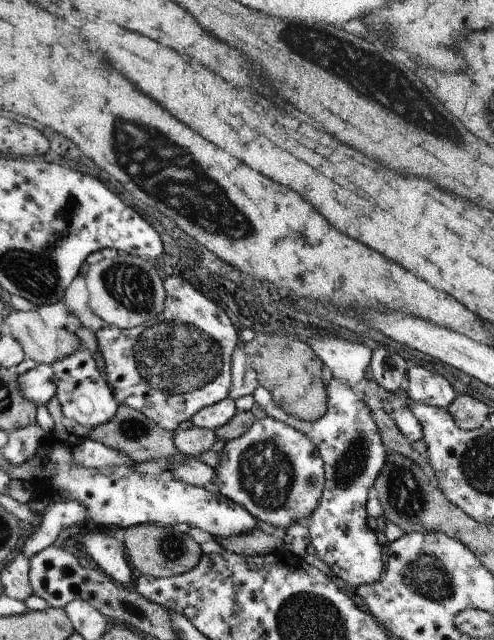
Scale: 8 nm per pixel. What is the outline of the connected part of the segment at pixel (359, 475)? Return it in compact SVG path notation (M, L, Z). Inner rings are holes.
M332 377L327 383L327 401L326 412L314 422L306 422L303 420L296 420L293 416L288 416L285 410L282 410L274 400L273 393L268 392L266 388L259 386L252 392L252 398L258 403L268 417L274 418L289 424L292 428L298 429L304 436L309 437L315 445L317 445L318 452L321 453L322 460L325 465L325 477L328 481L325 484L325 492L321 496L321 502L318 503L318 508L310 515L309 519L302 523L308 528L310 534L310 542L316 549L316 557L326 562L330 566L330 570L334 576L342 578L348 586L355 590L364 584L372 584L374 580L380 578L382 574L382 548L378 544L376 534L368 528L368 514L366 514L366 500L368 500L368 492L372 486L376 486L377 479L381 476L381 471L384 470L386 464L386 450L384 450L383 440L380 440L380 429L377 427L376 418L372 418L370 412L370 404L368 398L360 398L354 387L350 388L350 384L340 378Z

